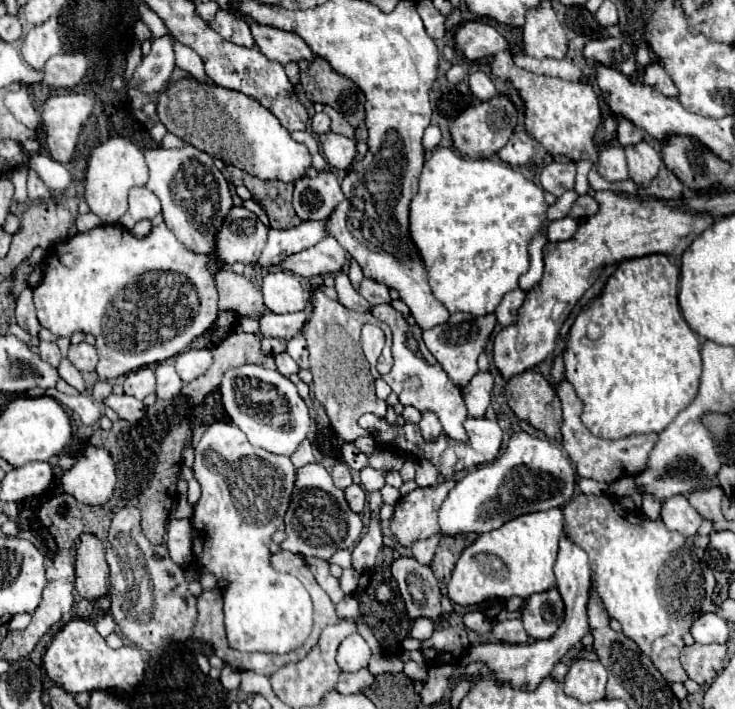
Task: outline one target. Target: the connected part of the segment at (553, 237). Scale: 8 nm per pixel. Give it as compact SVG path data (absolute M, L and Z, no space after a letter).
M564 217L564 219L552 221L552 223L548 225L546 235L548 235L548 241L558 243L558 241L570 239L570 237L576 233L576 229L578 229L578 221L572 219L572 217Z

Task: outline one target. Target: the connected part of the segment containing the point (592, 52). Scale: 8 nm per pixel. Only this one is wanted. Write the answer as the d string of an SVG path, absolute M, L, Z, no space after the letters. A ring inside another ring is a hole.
M594 39L594 41L588 41L582 49L582 55L588 61L618 69L624 75L636 73L634 51L624 39Z

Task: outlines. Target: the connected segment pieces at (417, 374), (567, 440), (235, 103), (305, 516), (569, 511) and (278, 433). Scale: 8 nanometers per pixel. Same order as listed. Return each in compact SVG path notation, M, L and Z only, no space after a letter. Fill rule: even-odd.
M376 305L374 309L372 309L372 315L378 319L378 321L382 321L382 323L386 323L390 329L392 329L392 335L394 335L394 345L392 345L392 357L394 357L394 367L392 367L392 371L388 373L388 375L382 375L382 379L392 387L392 391L398 395L398 399L400 399L400 403L406 407L406 405L412 405L412 407L416 407L418 411L432 411L438 419L440 419L440 423L442 423L442 427L444 427L444 433L446 433L446 437L450 437L450 439L454 439L454 441L468 441L468 437L466 437L466 431L464 431L464 421L466 421L466 405L464 405L464 399L462 399L462 391L446 377L446 373L444 373L444 369L438 365L438 363L434 363L434 355L426 349L426 345L424 345L424 341L422 341L422 329L418 327L418 325L410 325L394 307L390 307L390 305ZM408 331L412 331L414 333L414 337L418 339L418 343L420 343L420 351L424 353L424 357L426 357L426 361L422 361L422 359L418 359L408 347L406 347L406 333Z
M564 379L562 385L556 389L558 397L562 401L562 411L564 411L564 425L562 425L562 445L576 469L578 477L588 477L594 481L604 481L604 483L612 483L622 475L638 475L642 469L646 469L646 459L650 449L654 447L658 435L656 433L648 433L648 435L630 435L624 439L616 439L616 441L608 441L608 439L598 439L594 437L584 423L580 421L580 413L582 413L582 401L576 397L574 387Z
M186 77L168 85L158 99L158 119L170 133L178 135L188 145L258 179L294 183L312 167L308 147L296 143L266 107L244 93L224 89L214 83L200 83Z
M304 465L298 469L296 487L292 493L292 501L286 513L286 533L288 539L280 545L284 551L292 553L304 553L306 557L318 557L318 559L330 559L338 549L352 547L362 533L362 521L358 513L354 513L346 499L344 491L336 489L330 473L318 465Z
M578 495L564 509L568 535L588 553L592 567L592 583L598 589L598 595L604 601L604 607L612 619L618 619L622 625L622 633L630 637L644 655L648 655L654 667L662 673L668 683L686 681L688 675L680 665L680 651L684 647L684 635L688 633L696 615L702 613L718 613L718 607L712 603L712 593L716 587L714 575L706 565L704 549L696 547L692 539L676 531L668 531L662 521L650 521L644 515L626 513L606 495Z
M242 365L236 369L228 369L222 379L220 391L226 413L246 433L248 441L254 447L262 447L270 453L290 457L306 439L310 425L308 407L298 395L296 385L278 371L270 371L258 365ZM266 413L272 415L268 417Z

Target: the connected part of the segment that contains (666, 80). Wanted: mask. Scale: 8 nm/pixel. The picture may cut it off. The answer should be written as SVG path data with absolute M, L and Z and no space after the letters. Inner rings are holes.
M648 65L644 71L644 85L652 87L654 91L666 95L666 97L676 97L678 89L674 87L670 75L660 67L660 65Z

